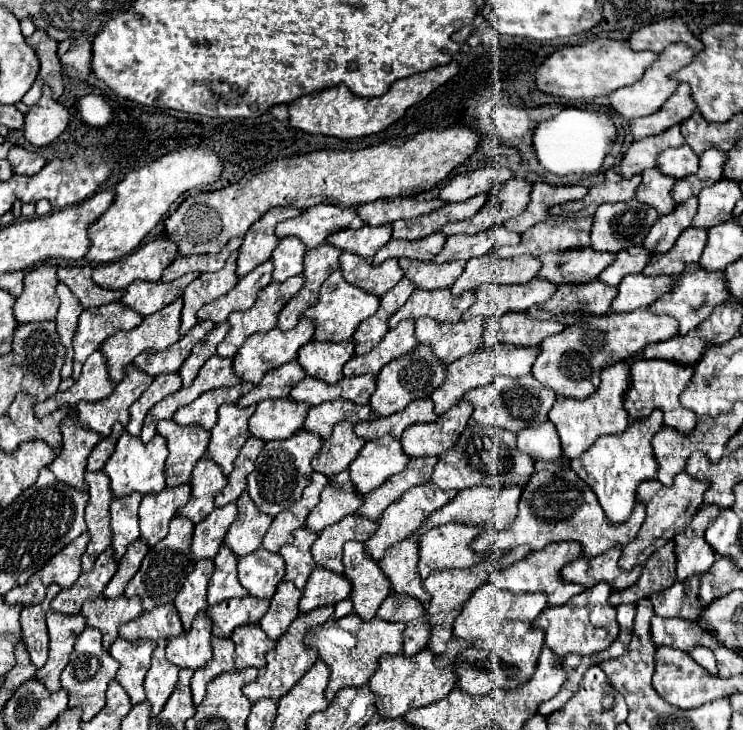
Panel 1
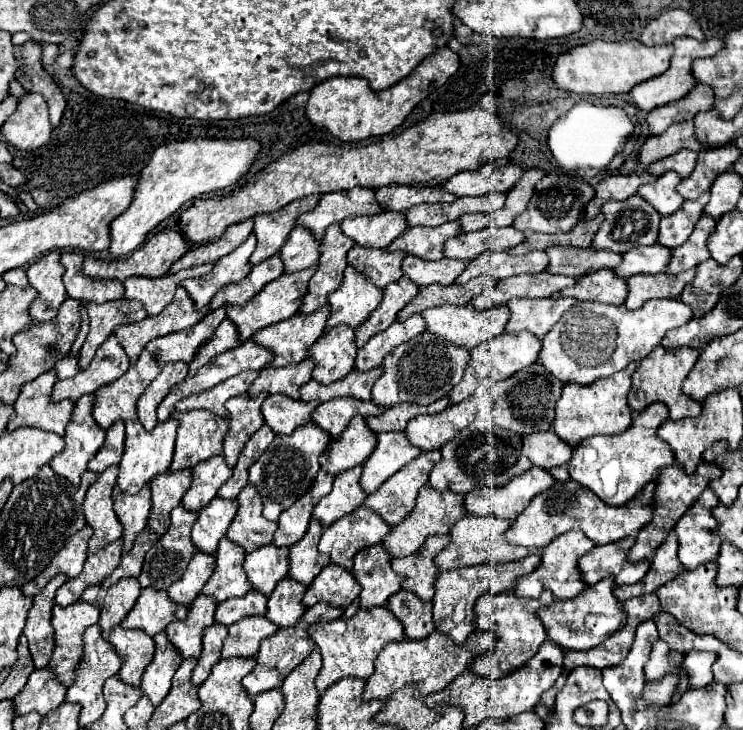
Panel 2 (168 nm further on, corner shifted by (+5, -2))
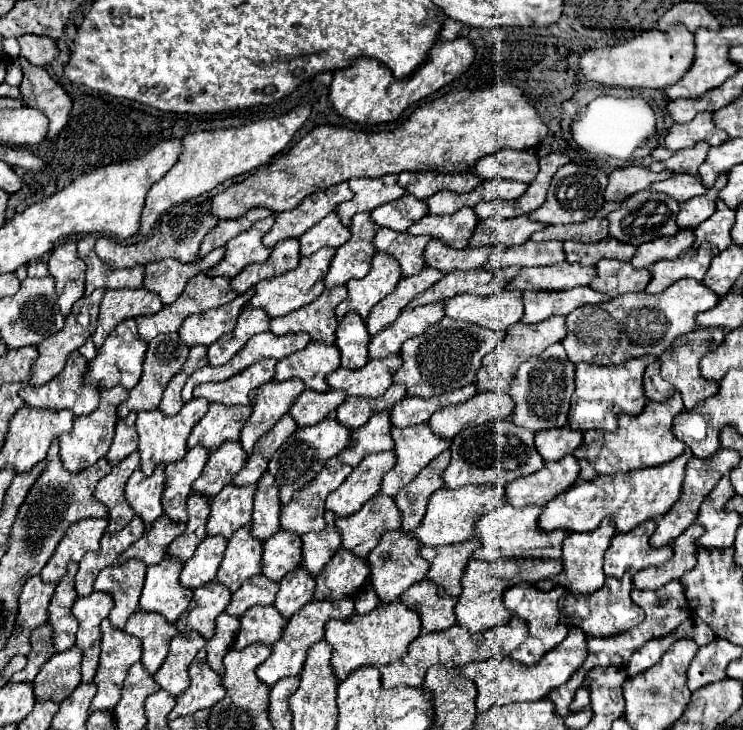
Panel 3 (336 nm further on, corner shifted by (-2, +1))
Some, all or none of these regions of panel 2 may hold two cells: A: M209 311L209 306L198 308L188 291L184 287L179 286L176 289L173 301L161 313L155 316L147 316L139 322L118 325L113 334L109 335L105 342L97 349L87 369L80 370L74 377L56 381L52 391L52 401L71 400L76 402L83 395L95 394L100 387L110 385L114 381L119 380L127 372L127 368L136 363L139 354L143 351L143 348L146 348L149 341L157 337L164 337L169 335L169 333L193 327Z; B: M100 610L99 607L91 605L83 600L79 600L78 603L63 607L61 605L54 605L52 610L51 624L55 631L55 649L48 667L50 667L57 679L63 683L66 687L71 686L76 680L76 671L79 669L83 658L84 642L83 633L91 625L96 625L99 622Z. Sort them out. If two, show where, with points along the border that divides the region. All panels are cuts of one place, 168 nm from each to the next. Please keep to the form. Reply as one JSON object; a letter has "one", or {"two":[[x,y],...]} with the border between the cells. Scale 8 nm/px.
{"A":{"two":[[113,333],[126,357],[132,363]]},"B":"one"}

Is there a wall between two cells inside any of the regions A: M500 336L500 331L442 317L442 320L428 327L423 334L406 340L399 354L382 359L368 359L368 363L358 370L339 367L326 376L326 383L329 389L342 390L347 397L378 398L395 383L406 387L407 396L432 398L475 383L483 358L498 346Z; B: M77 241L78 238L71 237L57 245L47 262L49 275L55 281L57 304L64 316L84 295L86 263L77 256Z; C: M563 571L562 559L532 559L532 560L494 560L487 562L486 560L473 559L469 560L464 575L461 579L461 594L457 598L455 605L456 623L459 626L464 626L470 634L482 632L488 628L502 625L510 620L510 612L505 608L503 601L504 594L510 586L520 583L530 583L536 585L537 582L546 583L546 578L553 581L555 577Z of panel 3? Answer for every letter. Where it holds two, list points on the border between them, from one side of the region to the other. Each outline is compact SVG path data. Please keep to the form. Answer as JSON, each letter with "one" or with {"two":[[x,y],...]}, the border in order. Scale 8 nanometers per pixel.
{"A":{"two":[[399,354],[402,361],[391,376],[393,382]]},"B":"one","C":"one"}

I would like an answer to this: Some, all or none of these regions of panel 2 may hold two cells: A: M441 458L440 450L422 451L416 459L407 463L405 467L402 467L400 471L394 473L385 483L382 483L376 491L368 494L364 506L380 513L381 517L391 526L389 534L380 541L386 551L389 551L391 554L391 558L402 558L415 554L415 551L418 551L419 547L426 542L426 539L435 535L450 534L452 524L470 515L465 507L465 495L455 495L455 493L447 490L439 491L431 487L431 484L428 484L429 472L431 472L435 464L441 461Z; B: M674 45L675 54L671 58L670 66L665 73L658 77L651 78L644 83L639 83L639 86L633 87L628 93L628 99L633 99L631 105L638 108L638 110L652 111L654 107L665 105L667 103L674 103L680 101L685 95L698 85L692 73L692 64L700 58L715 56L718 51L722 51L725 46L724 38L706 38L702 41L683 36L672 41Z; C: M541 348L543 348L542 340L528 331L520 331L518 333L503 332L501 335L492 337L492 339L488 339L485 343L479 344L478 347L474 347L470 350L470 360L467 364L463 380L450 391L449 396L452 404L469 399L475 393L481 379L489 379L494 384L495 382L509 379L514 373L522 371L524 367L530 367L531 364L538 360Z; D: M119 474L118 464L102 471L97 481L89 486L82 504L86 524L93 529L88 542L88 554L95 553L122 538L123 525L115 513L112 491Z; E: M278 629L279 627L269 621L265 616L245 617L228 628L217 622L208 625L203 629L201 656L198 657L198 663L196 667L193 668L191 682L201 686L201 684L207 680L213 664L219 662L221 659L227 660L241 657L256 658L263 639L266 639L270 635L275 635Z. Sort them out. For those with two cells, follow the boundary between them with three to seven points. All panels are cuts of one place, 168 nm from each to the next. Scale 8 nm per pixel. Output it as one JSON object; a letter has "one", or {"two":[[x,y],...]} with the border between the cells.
{"A":{"two":[[427,484],[416,494],[413,510],[401,522],[398,522],[391,528]]},"B":"one","C":"one","D":"one","E":{"two":[[228,628],[220,650],[222,658]]}}

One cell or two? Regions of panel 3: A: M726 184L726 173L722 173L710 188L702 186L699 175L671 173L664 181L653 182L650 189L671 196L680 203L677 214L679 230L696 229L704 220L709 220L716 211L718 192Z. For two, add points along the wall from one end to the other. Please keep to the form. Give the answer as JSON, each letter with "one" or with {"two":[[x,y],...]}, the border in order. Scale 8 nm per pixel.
{"A":{"two":[[707,189],[701,194],[680,203]]}}

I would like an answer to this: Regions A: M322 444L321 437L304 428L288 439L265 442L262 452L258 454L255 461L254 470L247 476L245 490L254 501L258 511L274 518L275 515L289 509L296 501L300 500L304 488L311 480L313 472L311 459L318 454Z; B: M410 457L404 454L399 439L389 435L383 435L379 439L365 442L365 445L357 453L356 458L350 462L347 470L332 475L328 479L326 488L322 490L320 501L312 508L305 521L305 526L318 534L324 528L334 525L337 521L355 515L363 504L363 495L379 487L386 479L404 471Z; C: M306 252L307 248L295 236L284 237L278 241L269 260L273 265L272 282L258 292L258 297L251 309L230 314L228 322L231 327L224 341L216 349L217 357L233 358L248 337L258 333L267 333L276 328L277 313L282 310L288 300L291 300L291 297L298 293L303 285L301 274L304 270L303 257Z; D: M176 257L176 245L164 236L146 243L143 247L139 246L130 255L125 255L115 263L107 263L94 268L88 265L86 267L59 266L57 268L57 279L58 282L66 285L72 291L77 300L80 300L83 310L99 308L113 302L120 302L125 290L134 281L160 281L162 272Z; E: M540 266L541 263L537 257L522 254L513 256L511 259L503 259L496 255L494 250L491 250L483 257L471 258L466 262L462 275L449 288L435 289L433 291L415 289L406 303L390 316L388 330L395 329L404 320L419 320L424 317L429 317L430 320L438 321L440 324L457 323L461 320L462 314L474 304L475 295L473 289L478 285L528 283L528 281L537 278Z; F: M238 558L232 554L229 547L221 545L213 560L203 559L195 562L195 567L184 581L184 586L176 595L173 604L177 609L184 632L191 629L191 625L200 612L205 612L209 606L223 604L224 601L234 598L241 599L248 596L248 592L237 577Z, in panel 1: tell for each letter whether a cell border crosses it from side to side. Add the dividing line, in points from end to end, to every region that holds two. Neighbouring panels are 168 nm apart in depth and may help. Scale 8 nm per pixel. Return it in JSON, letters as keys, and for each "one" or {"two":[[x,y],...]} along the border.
{"A":"one","B":{"two":[[347,469],[349,479],[362,496]]},"C":{"two":[[300,275],[295,274],[281,282],[272,282]]},"D":{"two":[[93,268],[90,277],[99,287],[111,290],[115,288],[125,289]]},"E":{"two":[[449,287],[449,290],[455,295],[461,294],[465,290],[472,290]]},"F":{"two":[[213,560],[213,572],[206,589],[206,600],[209,605]]}}

